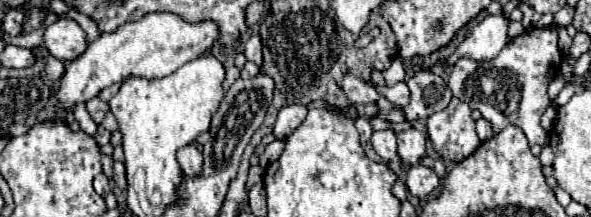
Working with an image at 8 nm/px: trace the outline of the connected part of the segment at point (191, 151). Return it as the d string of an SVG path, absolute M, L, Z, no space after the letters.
M189 144L181 150L177 150L177 160L179 160L185 176L197 176L203 170L203 154L197 148L197 144Z

